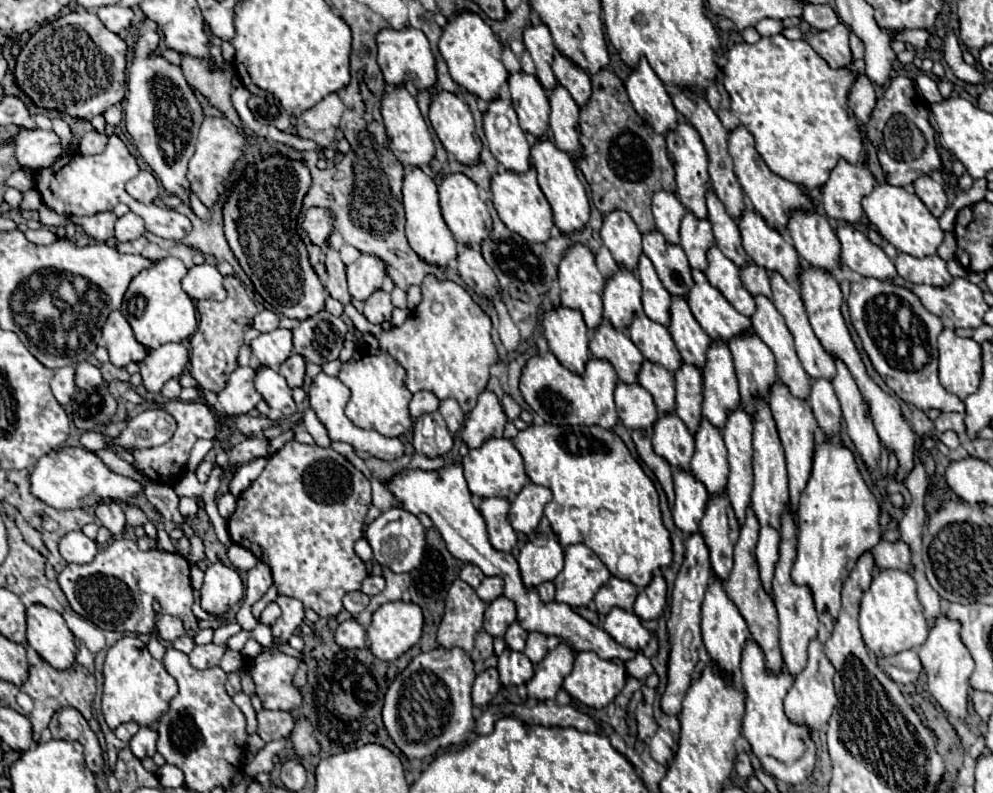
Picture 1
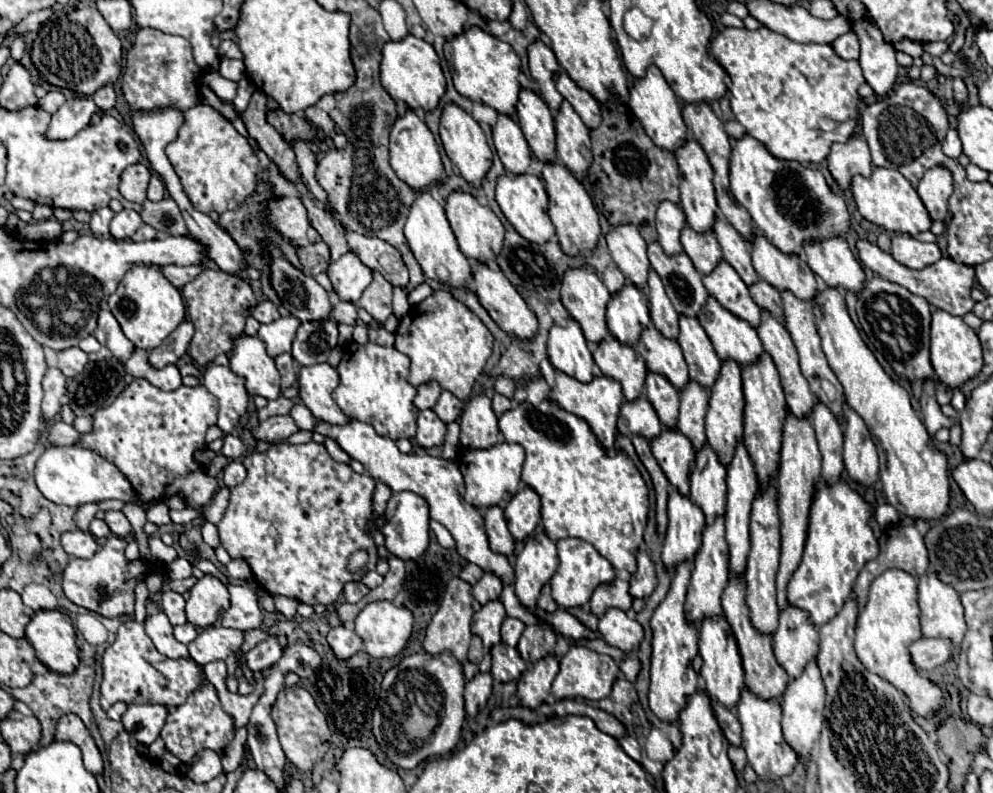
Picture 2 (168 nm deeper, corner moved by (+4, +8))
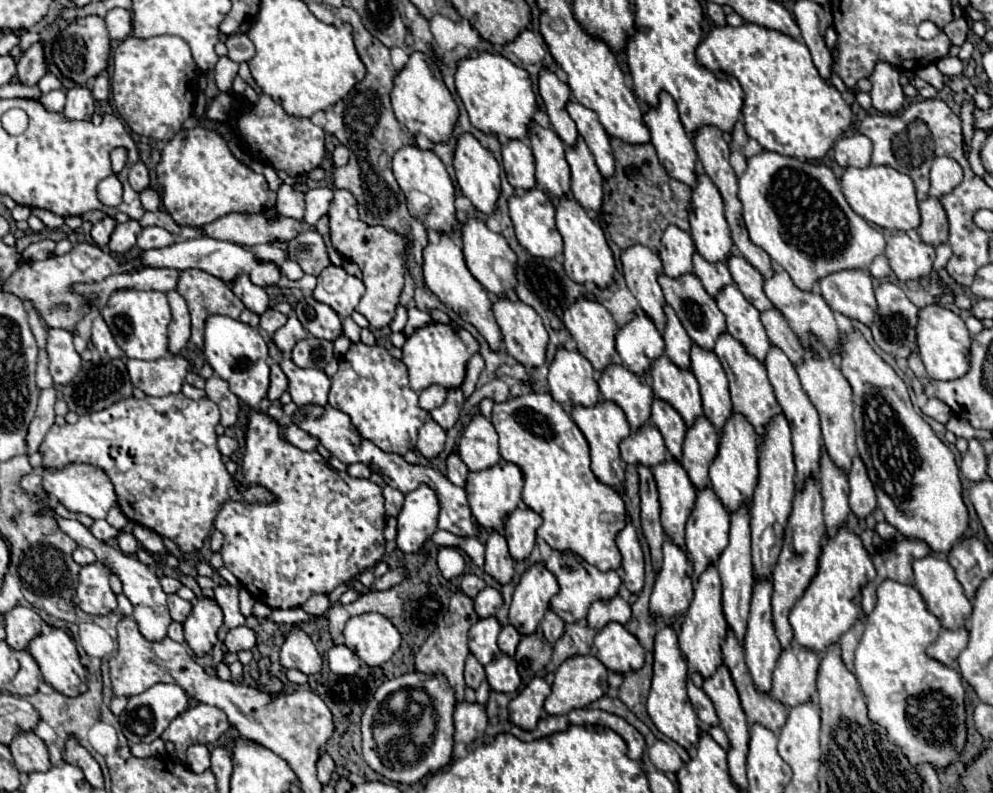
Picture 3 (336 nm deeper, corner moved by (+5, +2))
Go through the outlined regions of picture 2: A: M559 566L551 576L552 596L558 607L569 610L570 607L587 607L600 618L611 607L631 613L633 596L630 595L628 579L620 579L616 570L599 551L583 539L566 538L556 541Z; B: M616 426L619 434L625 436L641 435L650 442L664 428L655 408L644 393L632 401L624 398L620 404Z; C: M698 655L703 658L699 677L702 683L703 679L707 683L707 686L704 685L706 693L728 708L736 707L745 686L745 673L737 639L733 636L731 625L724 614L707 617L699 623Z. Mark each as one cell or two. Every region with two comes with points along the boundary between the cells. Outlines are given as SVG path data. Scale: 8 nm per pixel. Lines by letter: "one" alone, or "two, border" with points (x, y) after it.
A: two, border (618, 574), (609, 582), (600, 583), (590, 594), (588, 604)
B: one
C: one

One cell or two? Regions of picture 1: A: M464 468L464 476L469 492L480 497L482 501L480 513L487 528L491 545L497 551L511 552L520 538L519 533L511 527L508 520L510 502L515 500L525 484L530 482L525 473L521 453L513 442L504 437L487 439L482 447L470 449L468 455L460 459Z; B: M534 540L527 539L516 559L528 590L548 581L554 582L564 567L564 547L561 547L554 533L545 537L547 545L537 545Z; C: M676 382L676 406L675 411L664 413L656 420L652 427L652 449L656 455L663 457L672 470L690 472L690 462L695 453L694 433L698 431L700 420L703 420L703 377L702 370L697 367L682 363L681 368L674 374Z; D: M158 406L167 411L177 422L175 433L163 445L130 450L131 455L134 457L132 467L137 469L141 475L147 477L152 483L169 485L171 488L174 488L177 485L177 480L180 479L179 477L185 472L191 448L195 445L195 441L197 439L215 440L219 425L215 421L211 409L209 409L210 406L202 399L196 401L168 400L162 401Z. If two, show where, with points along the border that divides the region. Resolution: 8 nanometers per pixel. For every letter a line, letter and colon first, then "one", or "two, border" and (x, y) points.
A: two, border (481, 499), (490, 496), (501, 496), (509, 502)
B: one
C: two, border (674, 411), (684, 423), (693, 434)
D: one

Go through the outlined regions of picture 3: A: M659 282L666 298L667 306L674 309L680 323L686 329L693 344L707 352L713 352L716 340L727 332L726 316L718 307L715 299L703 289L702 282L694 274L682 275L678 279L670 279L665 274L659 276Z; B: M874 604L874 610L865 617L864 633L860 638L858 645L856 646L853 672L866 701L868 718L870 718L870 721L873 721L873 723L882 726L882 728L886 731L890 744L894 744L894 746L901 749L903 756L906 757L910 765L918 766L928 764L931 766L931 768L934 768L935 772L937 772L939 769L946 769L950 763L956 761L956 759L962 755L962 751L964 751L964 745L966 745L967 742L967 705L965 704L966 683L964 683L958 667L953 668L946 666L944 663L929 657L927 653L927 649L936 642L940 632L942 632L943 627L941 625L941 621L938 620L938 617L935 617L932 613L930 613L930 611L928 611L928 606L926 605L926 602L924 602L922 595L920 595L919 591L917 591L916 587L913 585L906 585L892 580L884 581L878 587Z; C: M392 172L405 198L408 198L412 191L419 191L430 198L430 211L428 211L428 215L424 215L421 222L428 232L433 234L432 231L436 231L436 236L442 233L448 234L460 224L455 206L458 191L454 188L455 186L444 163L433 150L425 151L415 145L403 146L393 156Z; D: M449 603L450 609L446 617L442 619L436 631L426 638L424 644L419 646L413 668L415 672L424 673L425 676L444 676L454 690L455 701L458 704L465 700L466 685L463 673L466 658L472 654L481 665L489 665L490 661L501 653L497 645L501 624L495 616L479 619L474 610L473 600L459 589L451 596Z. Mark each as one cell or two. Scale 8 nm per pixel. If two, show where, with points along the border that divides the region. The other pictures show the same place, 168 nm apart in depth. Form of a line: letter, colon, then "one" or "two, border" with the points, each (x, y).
A: one
B: one
C: one
D: two, border (479, 619), (468, 630), (468, 650), (471, 653)

